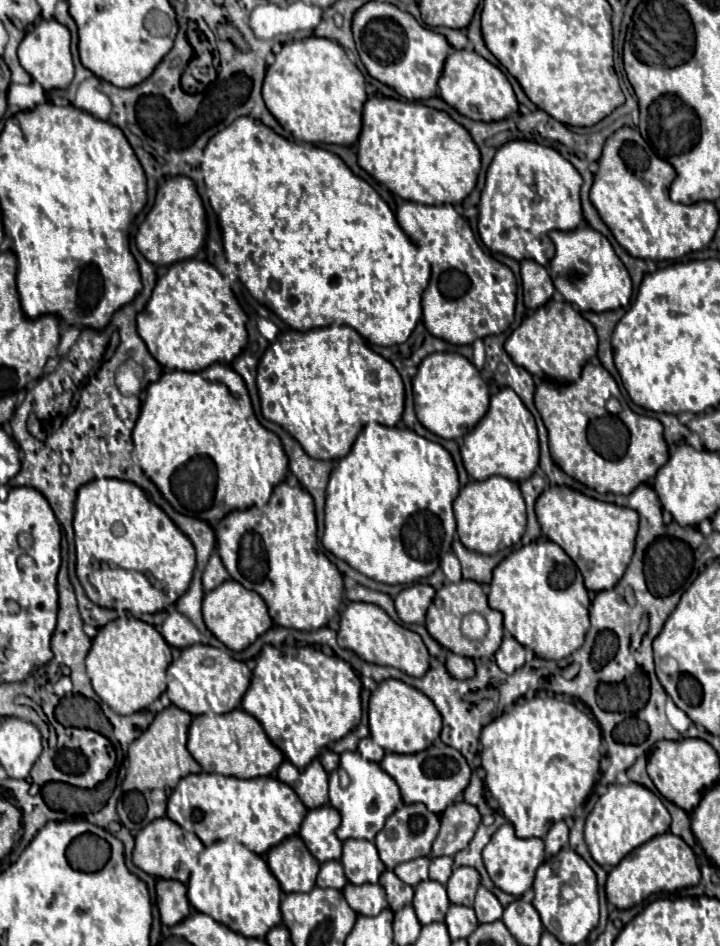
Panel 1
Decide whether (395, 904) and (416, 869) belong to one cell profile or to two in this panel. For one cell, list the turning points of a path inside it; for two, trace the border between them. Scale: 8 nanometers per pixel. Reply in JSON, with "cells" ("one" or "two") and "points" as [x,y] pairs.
{"cells":"two","points":[[392,870],[402,882],[414,887]]}

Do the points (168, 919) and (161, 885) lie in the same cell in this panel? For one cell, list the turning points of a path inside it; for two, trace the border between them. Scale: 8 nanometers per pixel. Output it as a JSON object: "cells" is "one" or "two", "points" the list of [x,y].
{"cells":"one","points":[[167,902]]}

